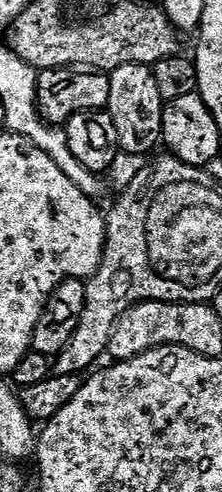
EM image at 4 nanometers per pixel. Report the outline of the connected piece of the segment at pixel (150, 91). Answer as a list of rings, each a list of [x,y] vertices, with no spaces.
[[[127,64],[110,72],[111,86],[109,87],[109,103],[106,112],[111,114],[113,127],[117,127],[119,148],[124,154],[132,153],[139,157],[142,153],[151,153],[160,148],[163,139],[163,106],[165,104],[161,92],[157,89],[157,80],[150,66],[141,64]]]

